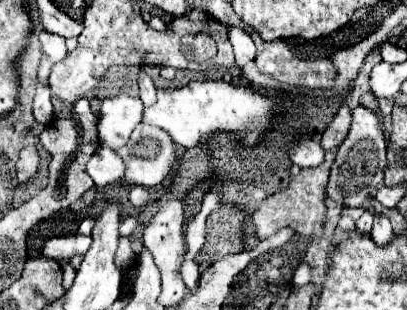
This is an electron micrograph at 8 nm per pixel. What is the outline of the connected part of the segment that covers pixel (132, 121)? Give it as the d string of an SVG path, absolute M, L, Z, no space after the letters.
M121 93L113 99L105 99L101 105L101 117L97 123L99 143L117 151L129 141L131 131L143 117L143 103L137 97Z

